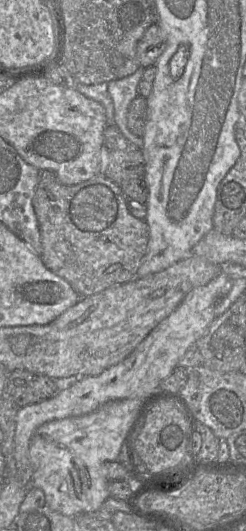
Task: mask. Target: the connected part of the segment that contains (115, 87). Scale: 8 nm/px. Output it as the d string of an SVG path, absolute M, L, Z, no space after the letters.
M139 67L131 75L111 80L107 83L108 93L114 104L114 121L121 133L133 144L142 149L143 138L130 131L127 125L127 112L130 102L138 96L139 81L144 68Z

